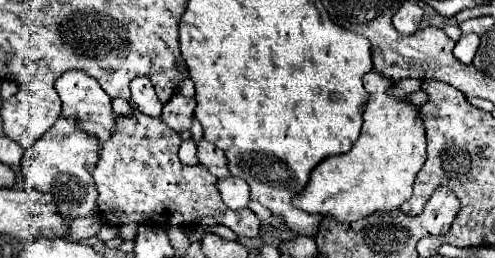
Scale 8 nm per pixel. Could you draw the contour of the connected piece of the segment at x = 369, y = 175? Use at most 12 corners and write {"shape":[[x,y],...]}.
{"shape":[[364,76],[350,152],[312,170],[296,208],[350,222],[400,208],[426,162],[418,106]]}

